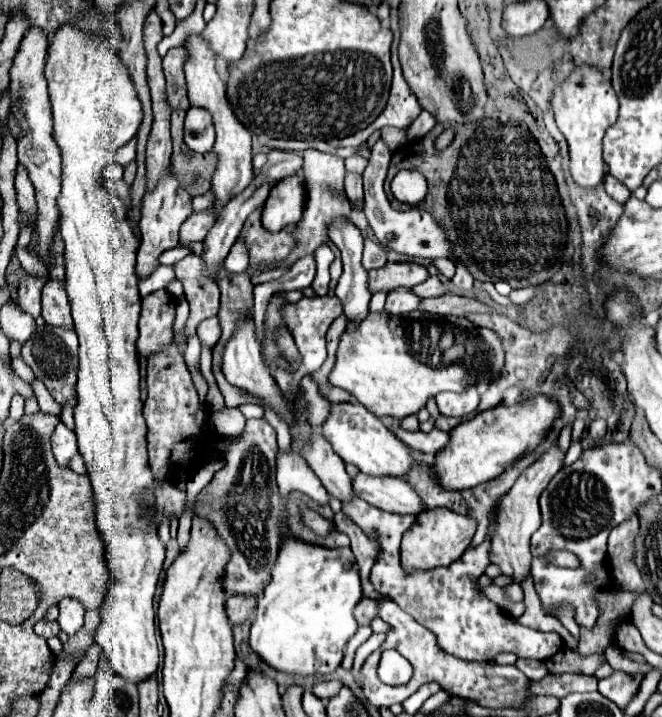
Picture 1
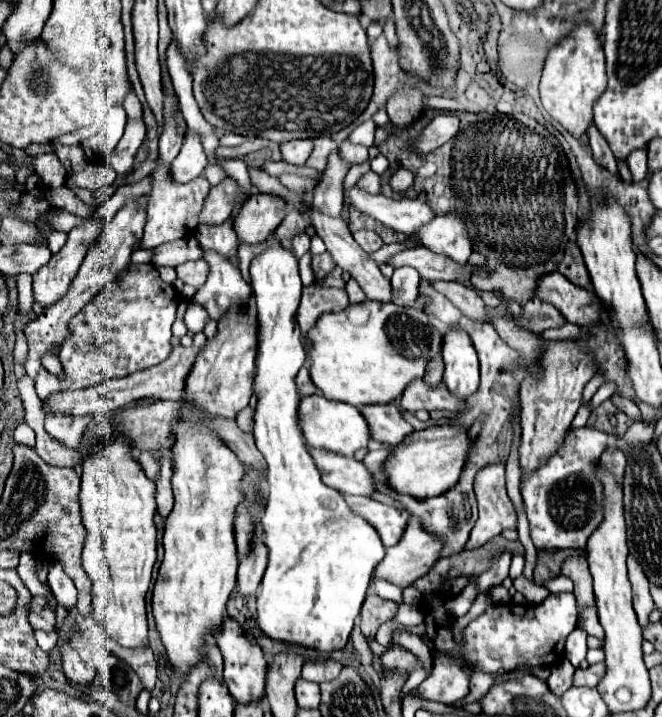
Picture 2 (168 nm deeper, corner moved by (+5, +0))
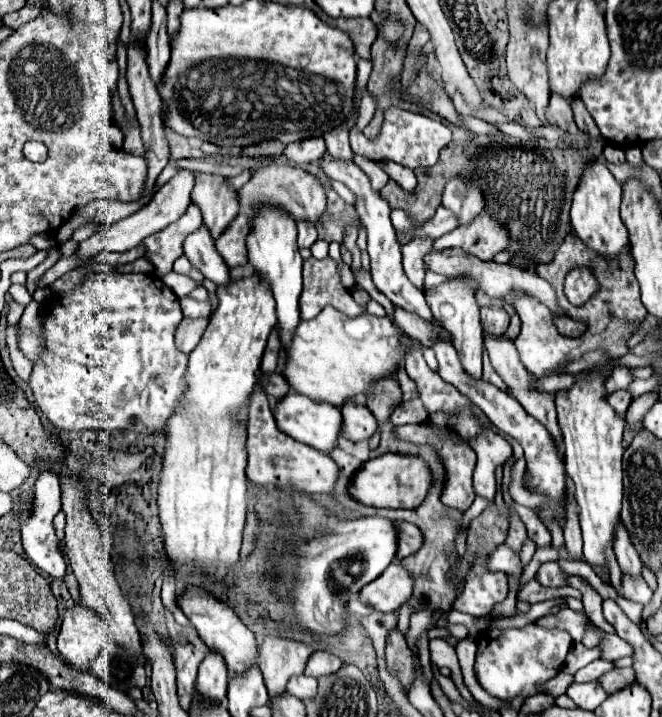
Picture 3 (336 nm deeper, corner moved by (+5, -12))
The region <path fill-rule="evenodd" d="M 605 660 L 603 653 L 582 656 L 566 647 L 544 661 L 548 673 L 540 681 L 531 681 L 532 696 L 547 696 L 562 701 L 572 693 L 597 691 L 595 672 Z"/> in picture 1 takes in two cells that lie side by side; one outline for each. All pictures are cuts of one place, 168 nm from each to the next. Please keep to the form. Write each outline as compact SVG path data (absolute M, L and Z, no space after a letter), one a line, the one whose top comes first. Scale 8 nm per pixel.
M566 647L559 650L556 655L544 661L548 673L559 675L563 673L583 674L593 676L602 662L605 660L603 653L582 656L578 651L570 650Z
M546 673L540 681L531 681L530 694L532 696L547 696L562 701L572 693L587 693L597 691L599 681L593 676L583 674L563 673L554 675Z

